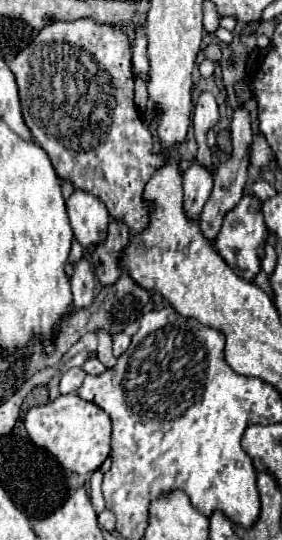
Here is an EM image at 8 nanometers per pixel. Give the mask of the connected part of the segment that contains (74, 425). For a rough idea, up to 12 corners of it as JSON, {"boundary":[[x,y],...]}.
{"boundary":[[76,393],[32,407],[30,439],[62,467],[94,473],[110,417]]}

